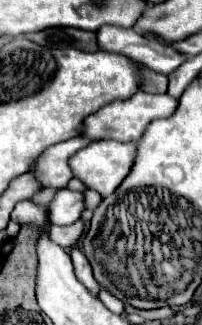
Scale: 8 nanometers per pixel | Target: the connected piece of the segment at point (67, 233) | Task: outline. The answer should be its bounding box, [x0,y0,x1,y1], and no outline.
[50,219,84,247]

